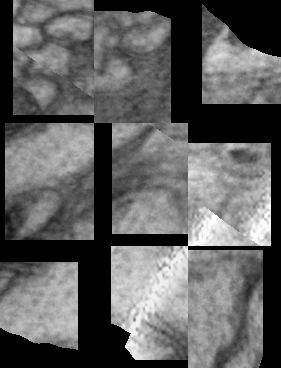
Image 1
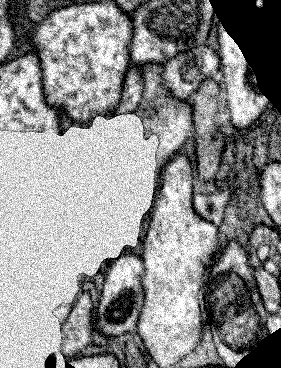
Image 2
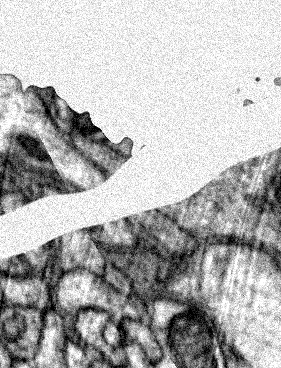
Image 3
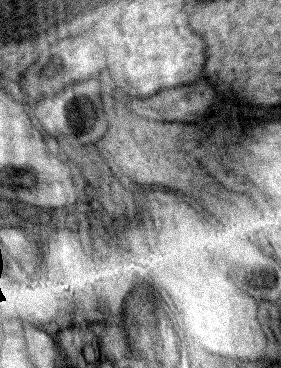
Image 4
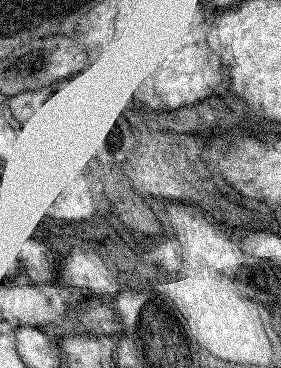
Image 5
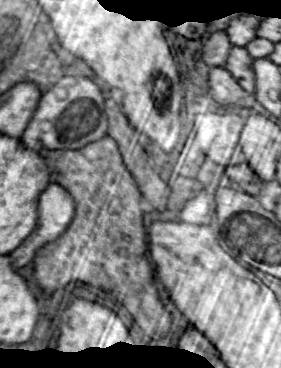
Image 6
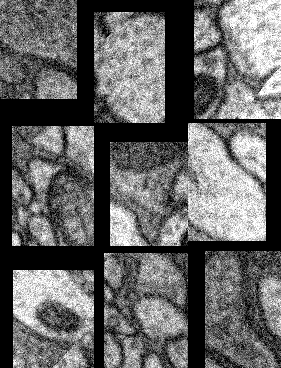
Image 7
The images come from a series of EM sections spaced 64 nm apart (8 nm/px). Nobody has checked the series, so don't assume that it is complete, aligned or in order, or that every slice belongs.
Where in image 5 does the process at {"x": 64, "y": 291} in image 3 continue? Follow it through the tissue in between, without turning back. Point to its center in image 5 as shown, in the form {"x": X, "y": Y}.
{"x": 21, "y": 305}

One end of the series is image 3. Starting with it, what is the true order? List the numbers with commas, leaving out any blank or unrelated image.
3, 6, 7, 4, 5, 1, 2

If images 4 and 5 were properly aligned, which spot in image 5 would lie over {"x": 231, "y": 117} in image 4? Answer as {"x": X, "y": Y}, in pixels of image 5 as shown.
{"x": 262, "y": 132}

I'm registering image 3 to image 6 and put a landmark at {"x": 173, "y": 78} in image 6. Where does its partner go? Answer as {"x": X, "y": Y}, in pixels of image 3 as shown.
{"x": 8, "y": 155}

